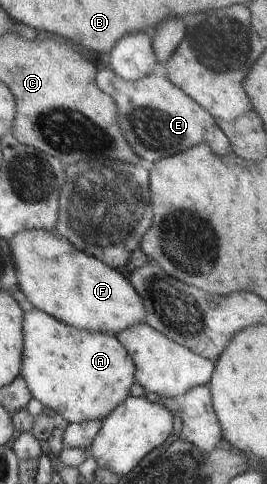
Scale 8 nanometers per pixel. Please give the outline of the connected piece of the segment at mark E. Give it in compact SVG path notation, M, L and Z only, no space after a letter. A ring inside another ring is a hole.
M110 68L99 69L97 85L115 99L117 125L121 127L125 141L141 159L153 163L161 157L171 157L200 144L209 145L212 153L217 155L229 153L229 139L217 126L217 119L173 85L162 71L141 80L124 81Z

